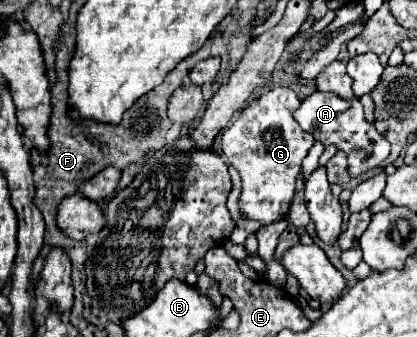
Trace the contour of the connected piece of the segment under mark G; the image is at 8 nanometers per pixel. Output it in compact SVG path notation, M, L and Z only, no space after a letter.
M272 88L260 98L248 102L238 118L222 132L222 152L226 160L240 172L242 192L238 198L240 214L248 220L272 224L284 220L294 196L296 178L302 160L314 146L314 138L298 128L292 112L300 100L290 88Z

